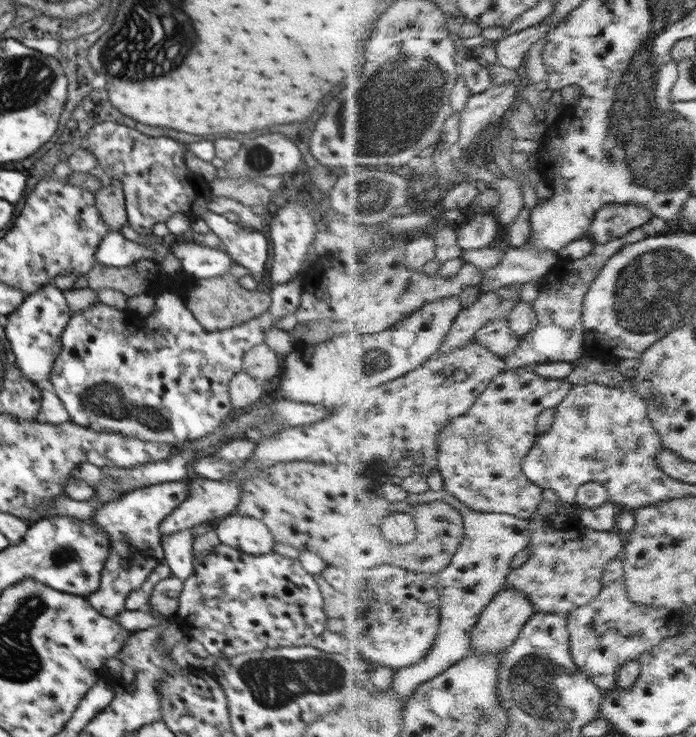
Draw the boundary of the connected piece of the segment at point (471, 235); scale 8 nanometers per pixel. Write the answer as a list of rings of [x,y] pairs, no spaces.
[[[474,214],[470,222],[457,228],[461,246],[474,250],[493,247],[500,233],[500,224],[496,215]]]

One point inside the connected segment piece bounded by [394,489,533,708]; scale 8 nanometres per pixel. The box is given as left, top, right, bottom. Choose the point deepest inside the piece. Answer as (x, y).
(493, 541)

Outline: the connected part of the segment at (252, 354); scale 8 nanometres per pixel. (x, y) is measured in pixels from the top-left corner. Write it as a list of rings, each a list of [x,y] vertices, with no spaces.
[[[265,342],[254,345],[244,355],[242,371],[261,383],[266,383],[276,374],[281,375],[283,369],[283,357],[266,346]]]

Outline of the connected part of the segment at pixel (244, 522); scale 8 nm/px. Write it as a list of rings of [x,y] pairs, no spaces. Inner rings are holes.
[[[226,515],[216,526],[220,543],[252,556],[272,553],[276,541],[271,530],[261,520],[238,515]]]

